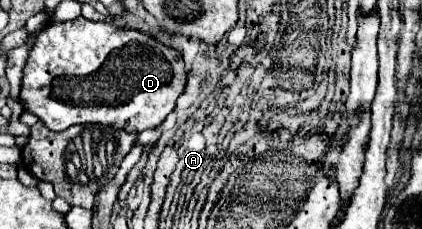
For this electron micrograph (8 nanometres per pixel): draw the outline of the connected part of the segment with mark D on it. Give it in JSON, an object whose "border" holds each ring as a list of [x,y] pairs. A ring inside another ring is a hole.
{"border":[[[84,17],[64,23],[50,23],[38,33],[36,45],[24,67],[22,91],[24,109],[32,111],[52,131],[64,131],[76,123],[100,123],[128,133],[140,133],[144,129],[158,127],[168,113],[176,107],[176,99],[186,87],[186,73],[182,55],[170,47],[156,43],[152,37],[134,31],[120,29],[104,23],[94,23]]]}

